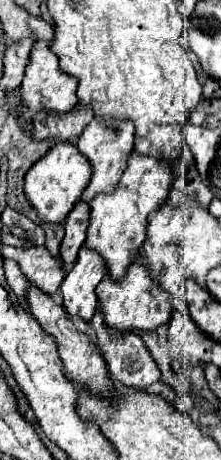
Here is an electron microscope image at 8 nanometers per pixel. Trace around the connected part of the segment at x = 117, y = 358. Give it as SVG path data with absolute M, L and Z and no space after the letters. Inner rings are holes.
M94 313L94 317L88 321L88 325L96 331L96 337L98 337L98 347L108 363L108 371L110 371L110 377L126 387L132 387L132 389L146 389L150 387L154 381L160 379L160 369L158 365L154 363L148 347L144 345L142 337L138 333L126 333L126 337L110 337L110 333L106 333L106 325L102 325L102 313Z

